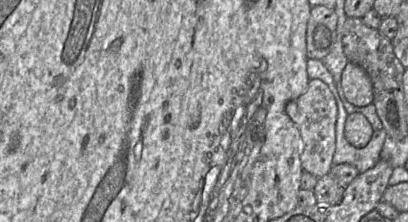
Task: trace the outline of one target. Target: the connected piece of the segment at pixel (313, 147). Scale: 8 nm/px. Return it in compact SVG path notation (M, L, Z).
M309 79L306 91L286 105L286 113L300 131L302 139L301 165L316 177L329 174L336 147L337 104L327 84L320 79Z

